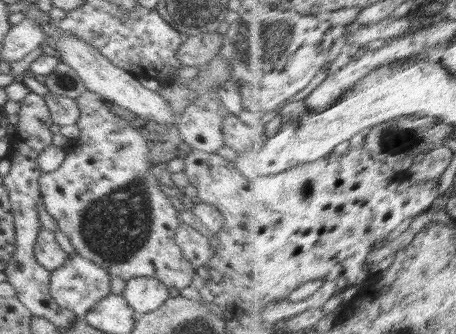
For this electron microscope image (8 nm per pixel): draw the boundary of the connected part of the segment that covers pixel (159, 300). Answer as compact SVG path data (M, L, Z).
M135 277L127 280L121 293L137 316L158 309L168 296L168 288L152 277Z

